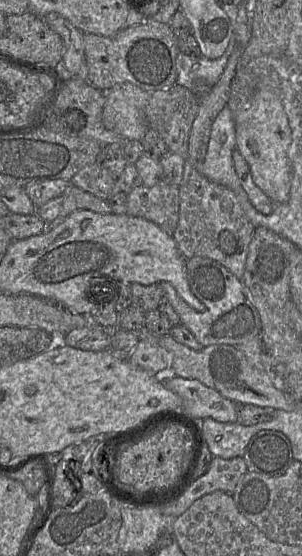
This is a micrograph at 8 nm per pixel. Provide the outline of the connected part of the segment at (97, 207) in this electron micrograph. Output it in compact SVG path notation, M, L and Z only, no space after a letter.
M71 186L63 196L62 209L59 216L46 224L46 231L51 231L59 226L76 210L90 210L100 214L113 213L111 206L106 200L102 200L80 188Z

